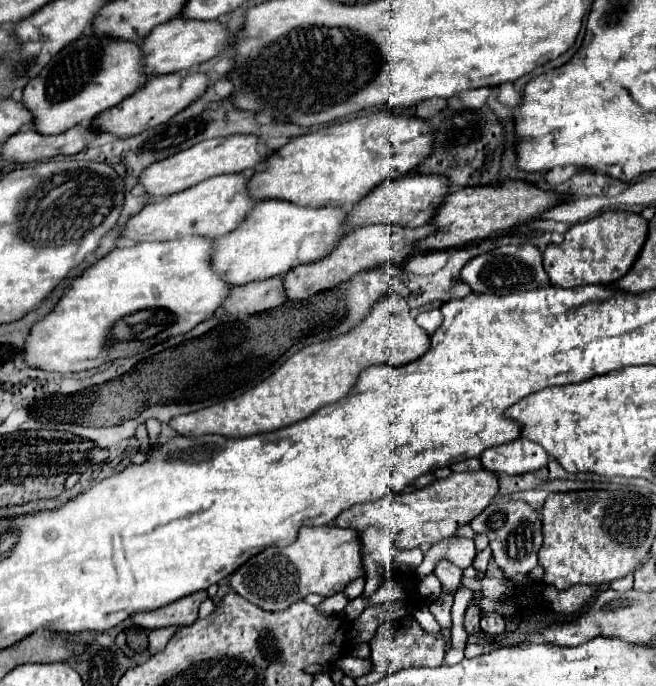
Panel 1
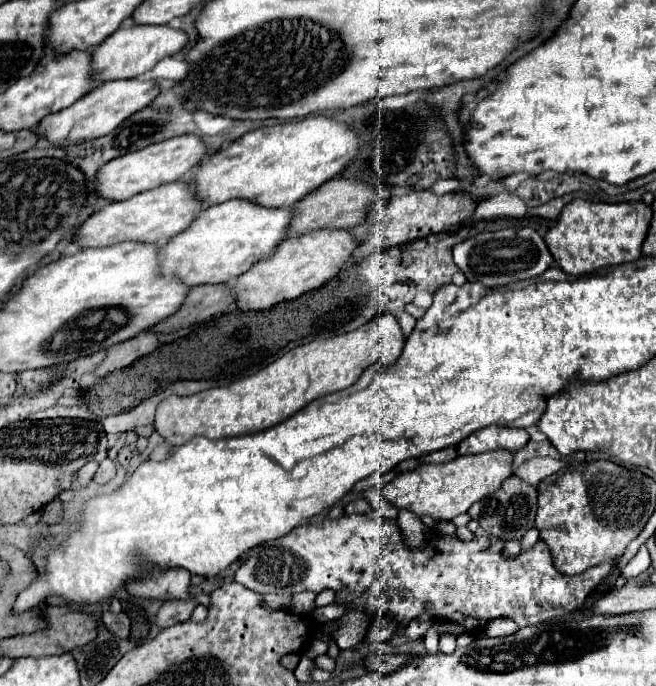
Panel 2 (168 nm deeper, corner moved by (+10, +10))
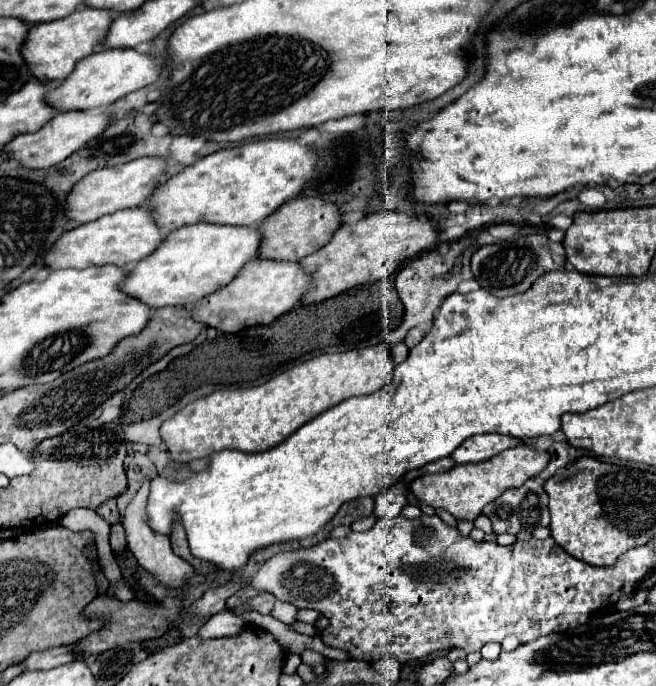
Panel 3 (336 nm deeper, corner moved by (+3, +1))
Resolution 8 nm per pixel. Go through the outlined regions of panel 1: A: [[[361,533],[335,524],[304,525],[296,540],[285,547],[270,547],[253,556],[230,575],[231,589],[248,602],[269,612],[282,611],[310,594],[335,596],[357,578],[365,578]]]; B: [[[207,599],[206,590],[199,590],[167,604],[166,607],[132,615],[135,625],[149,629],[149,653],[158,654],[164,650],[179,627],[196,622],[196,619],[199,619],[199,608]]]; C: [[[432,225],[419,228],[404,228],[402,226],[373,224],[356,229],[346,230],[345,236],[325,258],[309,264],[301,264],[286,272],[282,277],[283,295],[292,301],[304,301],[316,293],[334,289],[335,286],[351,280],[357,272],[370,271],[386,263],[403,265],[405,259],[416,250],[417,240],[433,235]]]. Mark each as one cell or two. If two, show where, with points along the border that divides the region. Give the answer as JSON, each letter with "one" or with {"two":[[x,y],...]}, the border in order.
{"A":"one","B":{"two":[[178,627],[176,625],[169,625],[157,627],[149,631]]},"C":"one"}

